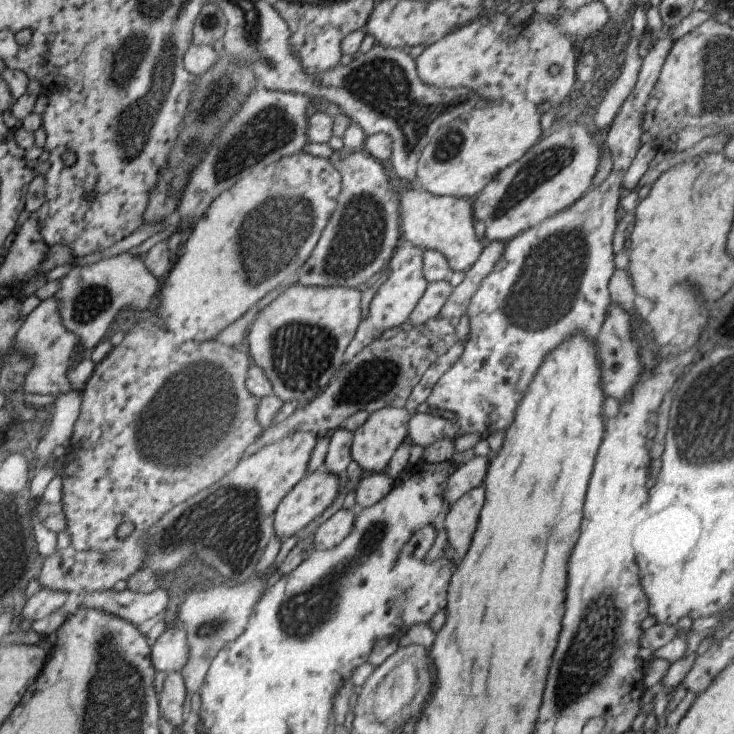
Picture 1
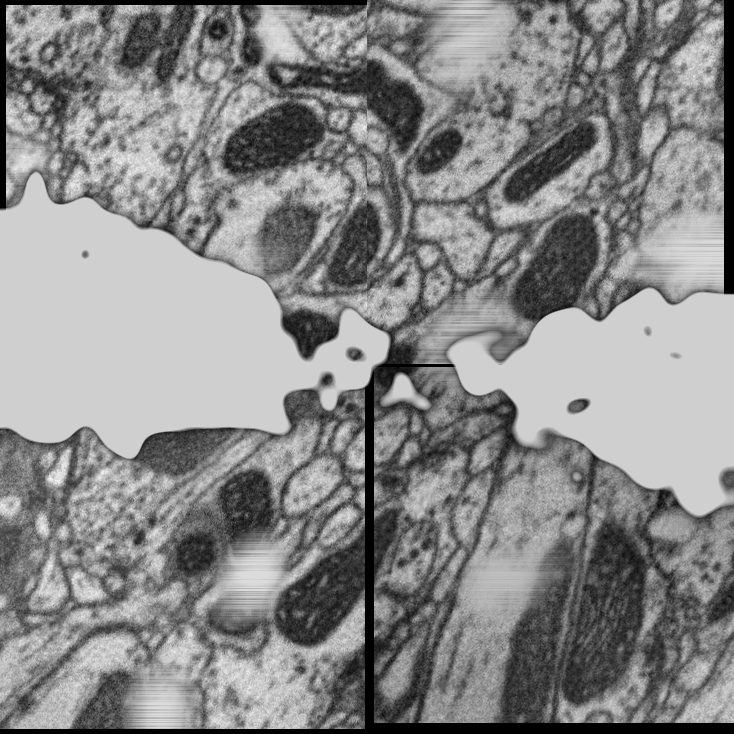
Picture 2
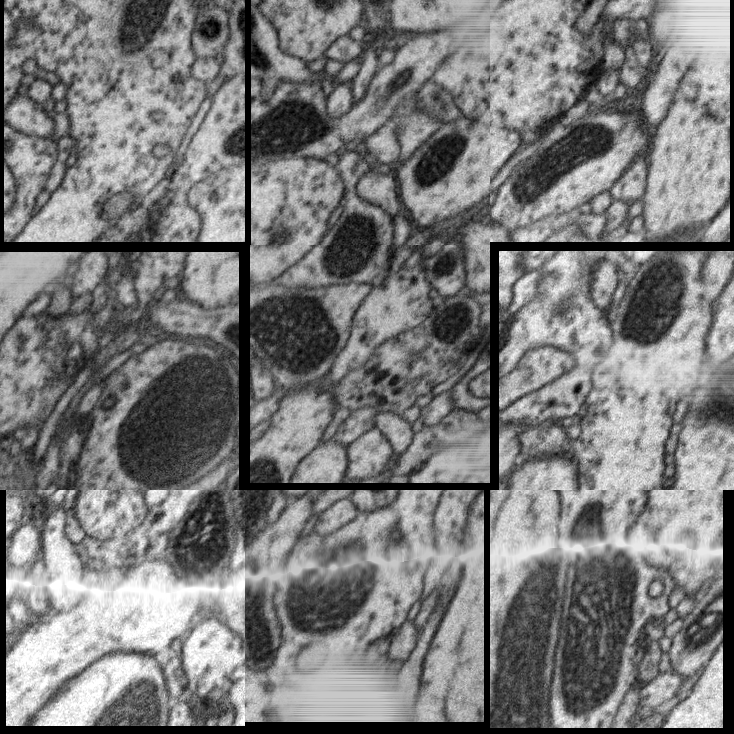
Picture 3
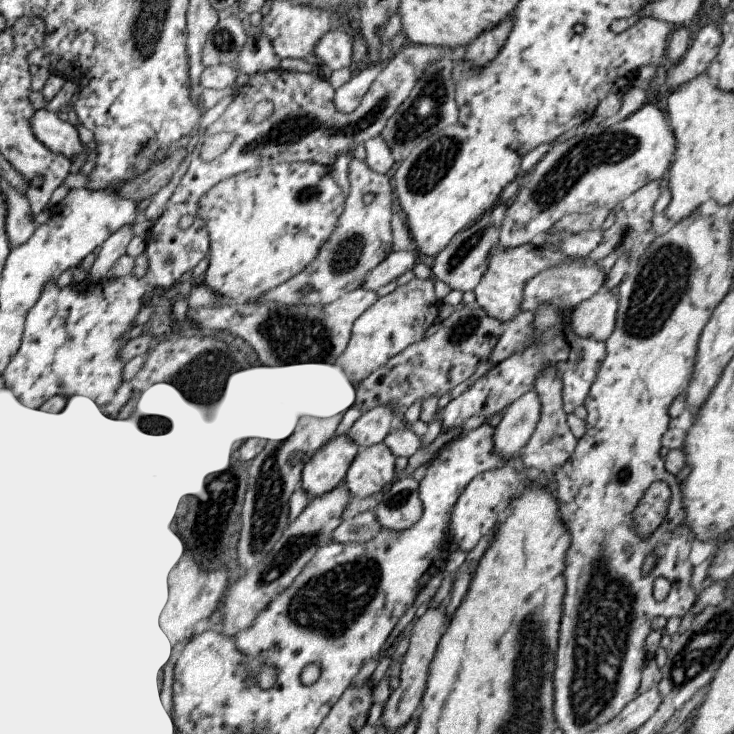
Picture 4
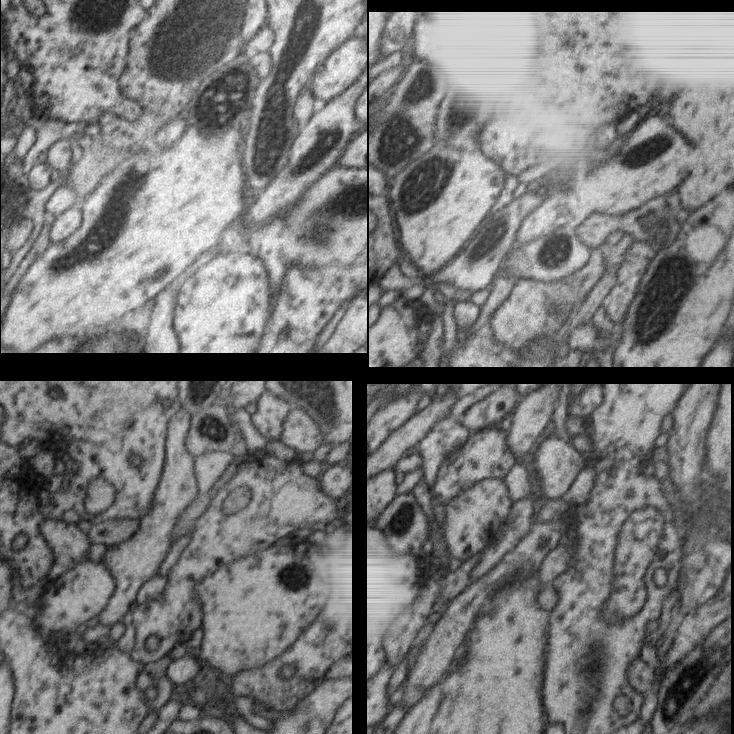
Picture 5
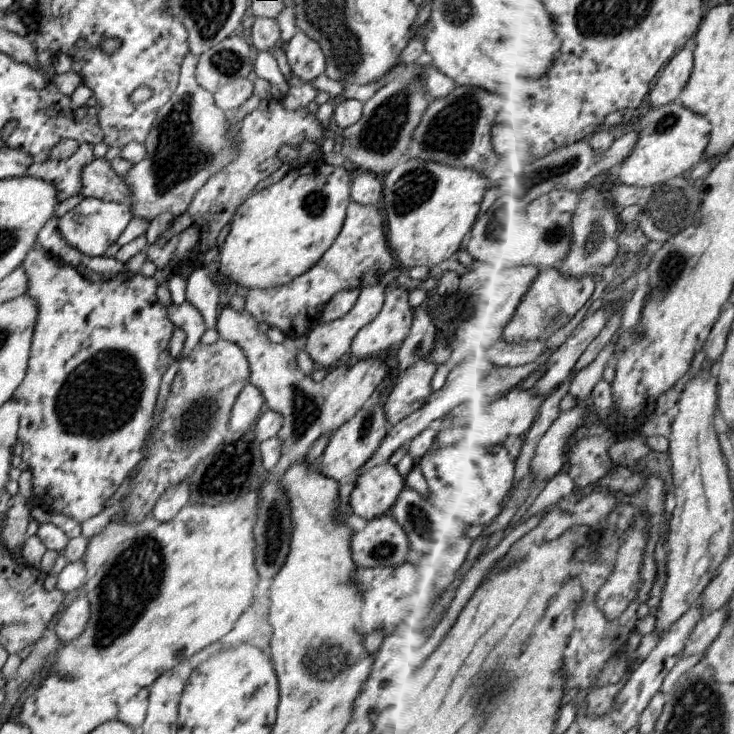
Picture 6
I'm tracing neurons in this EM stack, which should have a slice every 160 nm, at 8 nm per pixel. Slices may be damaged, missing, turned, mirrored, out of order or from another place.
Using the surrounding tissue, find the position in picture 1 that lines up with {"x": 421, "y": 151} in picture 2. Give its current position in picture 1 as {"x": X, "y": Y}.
{"x": 431, "y": 154}

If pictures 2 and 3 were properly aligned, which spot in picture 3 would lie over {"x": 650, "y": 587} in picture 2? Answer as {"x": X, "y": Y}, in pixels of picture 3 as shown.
{"x": 639, "y": 591}

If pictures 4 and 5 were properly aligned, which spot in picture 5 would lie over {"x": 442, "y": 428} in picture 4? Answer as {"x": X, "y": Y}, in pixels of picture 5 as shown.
{"x": 438, "y": 444}

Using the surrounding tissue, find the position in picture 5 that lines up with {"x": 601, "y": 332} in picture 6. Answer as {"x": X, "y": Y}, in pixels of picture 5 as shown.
{"x": 601, "y": 350}

